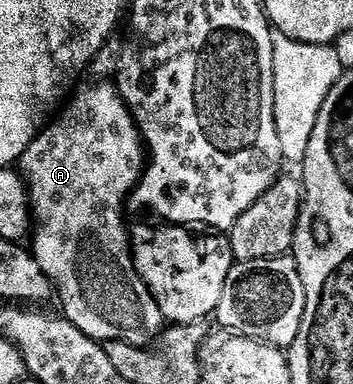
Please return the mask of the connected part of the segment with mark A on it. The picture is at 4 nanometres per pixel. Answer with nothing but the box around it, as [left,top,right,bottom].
[18,82,166,348]

